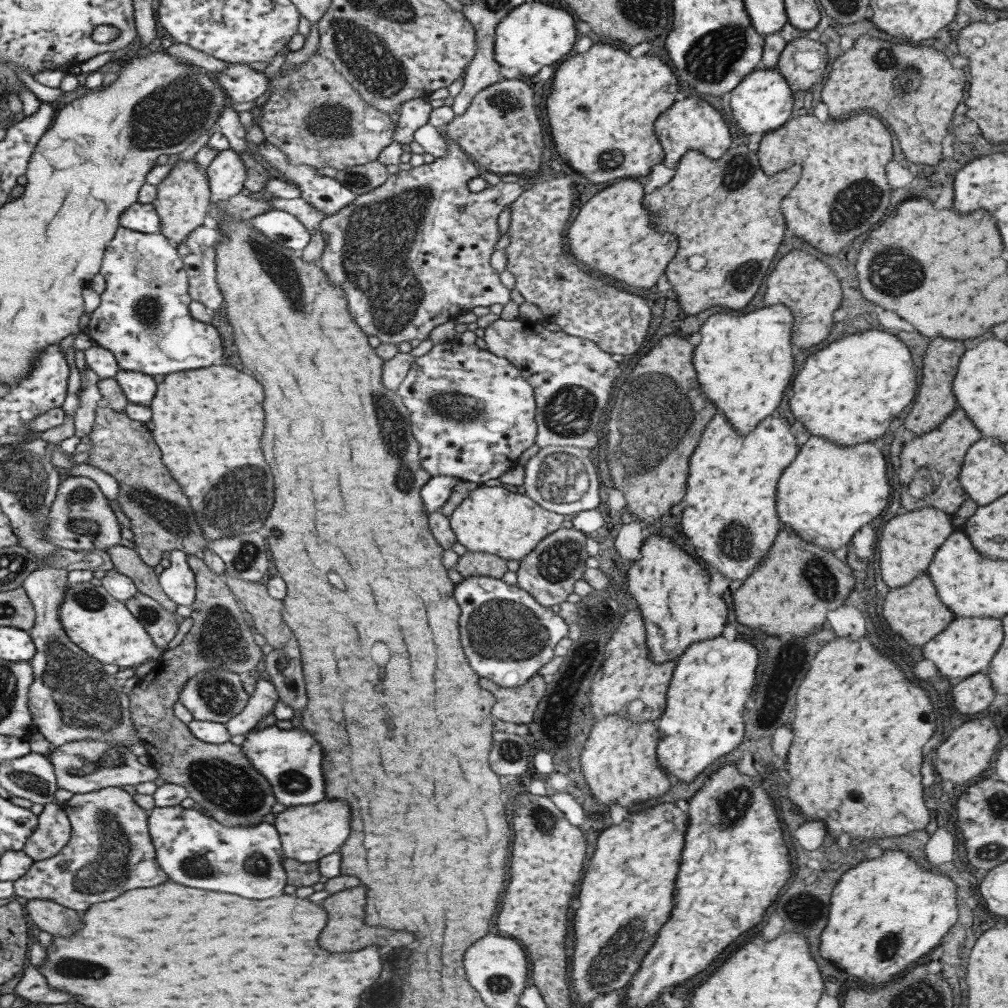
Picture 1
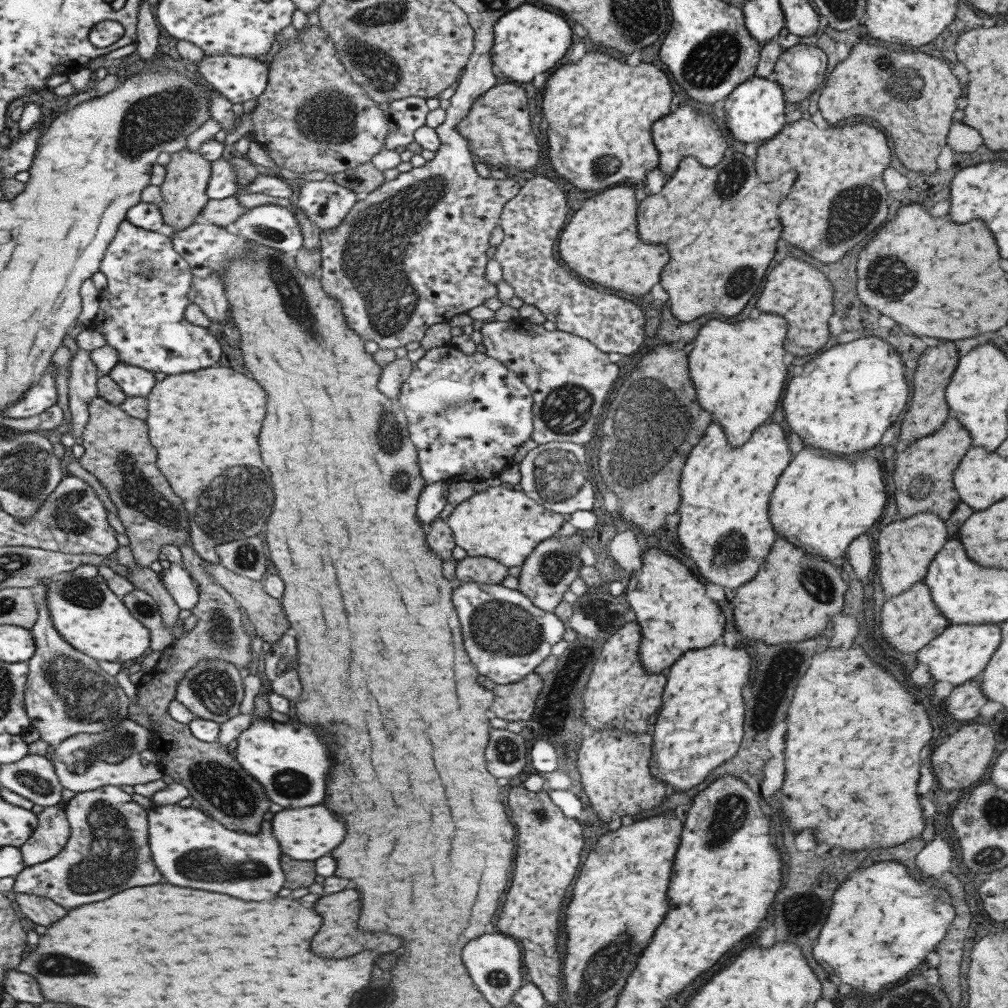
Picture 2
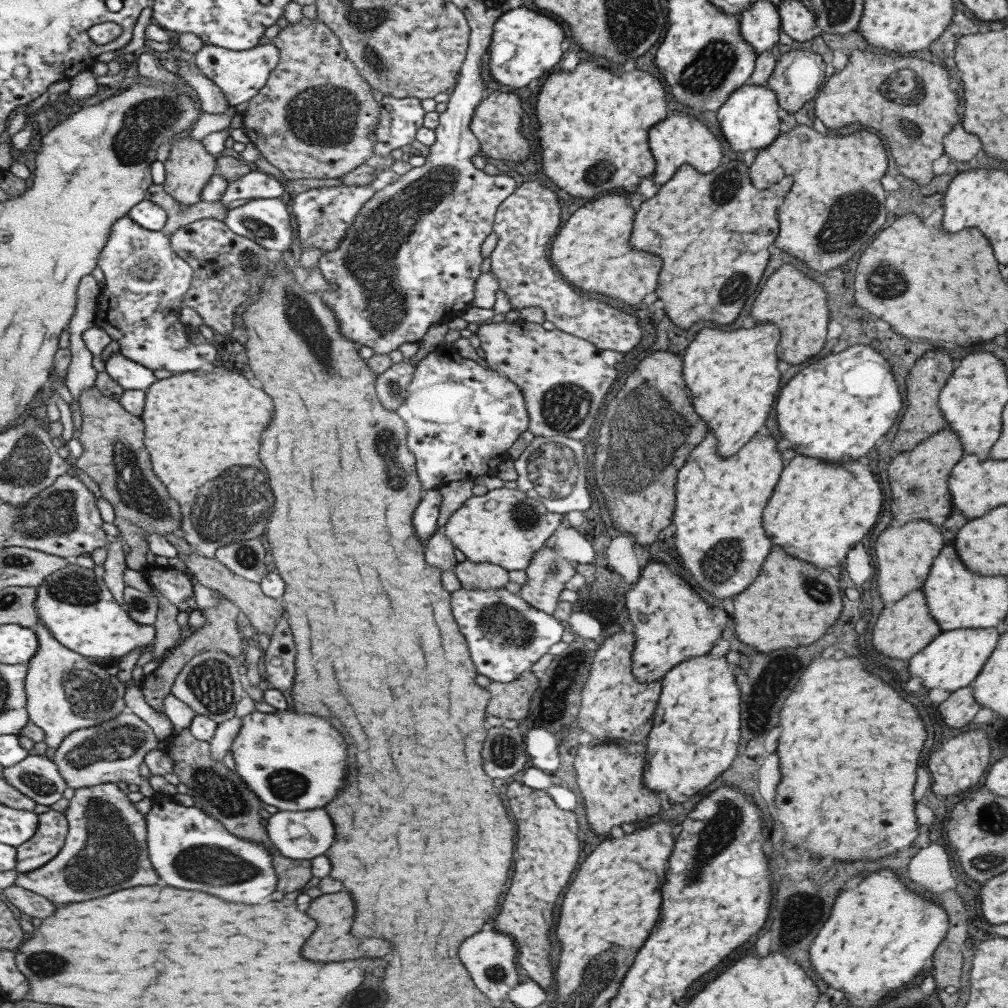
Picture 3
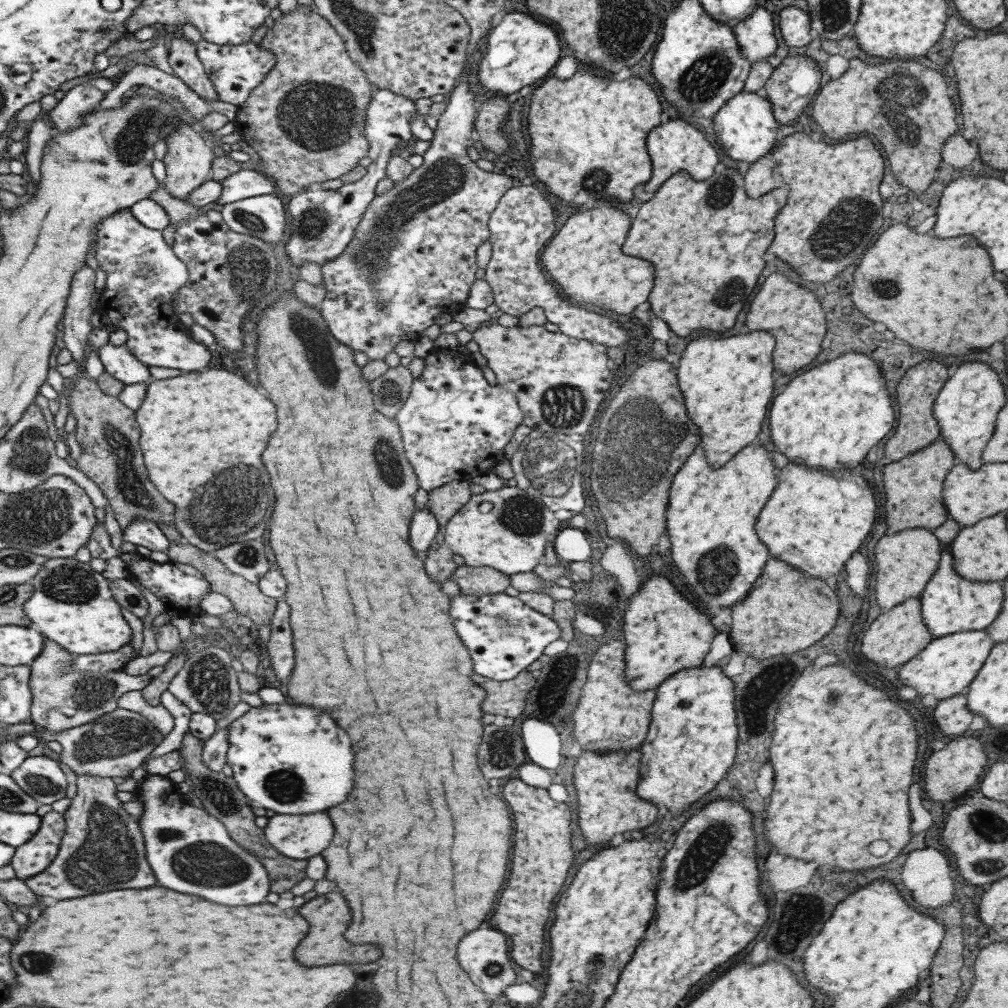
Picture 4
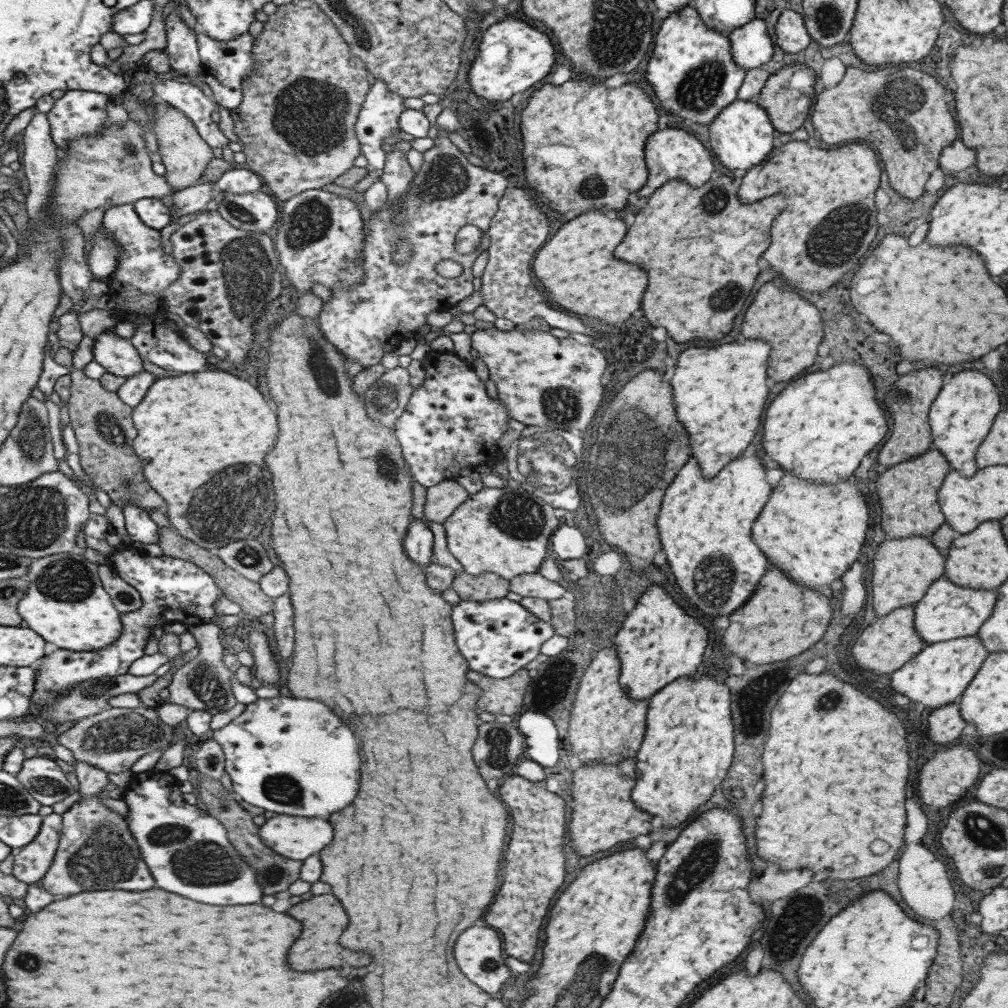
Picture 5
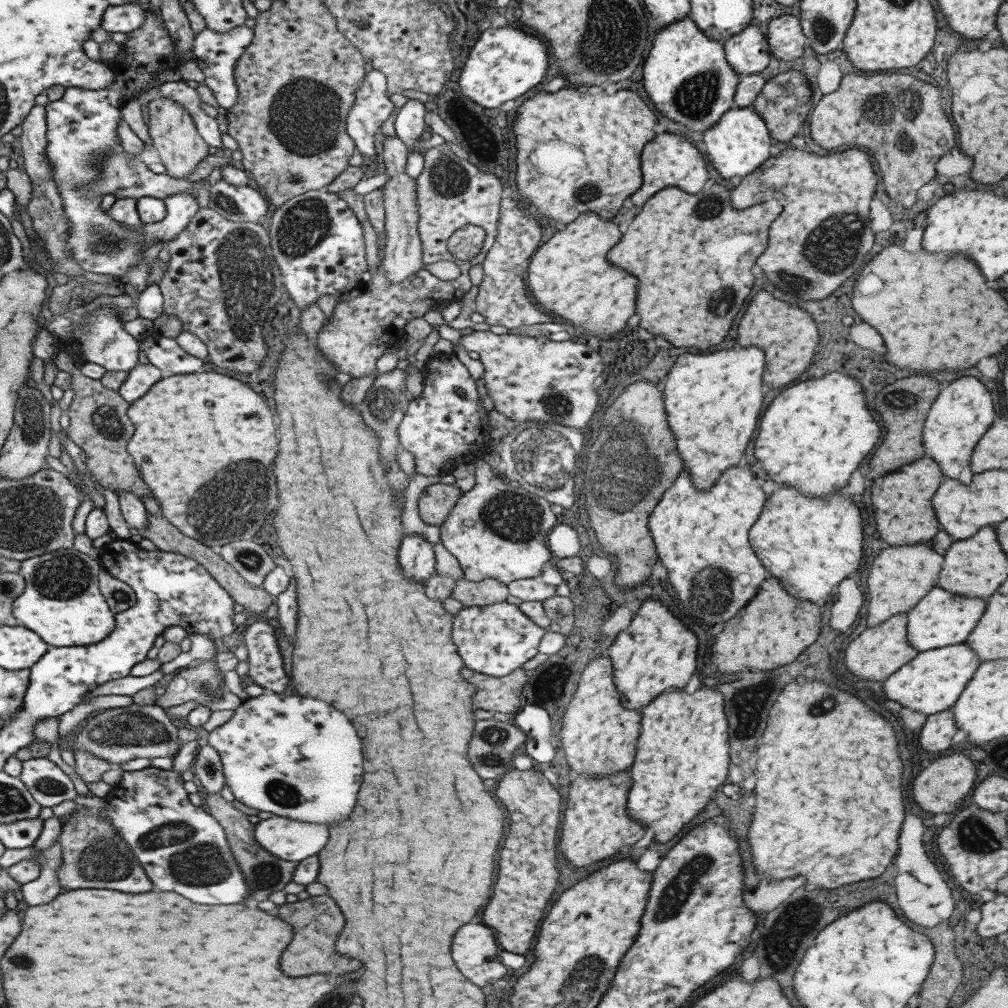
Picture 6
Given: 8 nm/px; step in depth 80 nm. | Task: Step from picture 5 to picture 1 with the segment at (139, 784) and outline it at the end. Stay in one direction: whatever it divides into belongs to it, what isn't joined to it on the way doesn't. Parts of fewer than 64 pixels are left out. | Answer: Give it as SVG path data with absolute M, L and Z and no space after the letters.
M179 805L153 807L147 815L148 833L153 845L155 861L167 874L167 878L173 880L175 884L201 888L201 890L229 892L241 898L255 898L255 900L265 900L281 894L286 880L286 873L282 868L284 856L279 835L272 824L263 821L255 825L222 825L192 807L182 808Z

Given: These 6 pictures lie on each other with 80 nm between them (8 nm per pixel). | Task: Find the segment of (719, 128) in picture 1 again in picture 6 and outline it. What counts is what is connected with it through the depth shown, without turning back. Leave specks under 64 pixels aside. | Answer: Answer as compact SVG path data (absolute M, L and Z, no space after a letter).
M674 133L655 135L640 152L641 186L629 197L632 206L642 204L656 192L676 186L687 194L695 194L708 185L707 170L701 154L693 144Z

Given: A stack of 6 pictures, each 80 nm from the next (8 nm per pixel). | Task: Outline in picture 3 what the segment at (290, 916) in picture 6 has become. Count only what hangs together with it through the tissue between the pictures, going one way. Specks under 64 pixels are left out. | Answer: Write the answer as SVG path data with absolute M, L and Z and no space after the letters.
M335 892L335 894L323 894L319 898L313 898L309 902L309 908L305 910L309 918L317 922L313 934L301 948L301 956L313 962L337 962L337 960L353 960L363 956L375 956L379 958L379 950L387 948L389 944L381 938L353 938L347 934L351 920L353 920L353 902L347 892Z

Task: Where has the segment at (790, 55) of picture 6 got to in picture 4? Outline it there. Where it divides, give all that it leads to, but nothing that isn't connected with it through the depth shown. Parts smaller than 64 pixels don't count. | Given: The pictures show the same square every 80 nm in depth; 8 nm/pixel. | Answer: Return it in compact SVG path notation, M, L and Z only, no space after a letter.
M796 6L782 8L775 26L786 46L804 47L816 38L810 30L809 15Z

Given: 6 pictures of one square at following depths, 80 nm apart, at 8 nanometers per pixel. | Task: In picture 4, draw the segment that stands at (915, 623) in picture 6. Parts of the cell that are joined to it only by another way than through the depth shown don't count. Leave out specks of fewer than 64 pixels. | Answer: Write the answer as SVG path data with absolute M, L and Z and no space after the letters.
M943 548L937 570L931 575L918 597L921 620L933 638L984 629L993 622L1001 610L1001 588L1001 582L973 582L959 576L952 569L949 548Z

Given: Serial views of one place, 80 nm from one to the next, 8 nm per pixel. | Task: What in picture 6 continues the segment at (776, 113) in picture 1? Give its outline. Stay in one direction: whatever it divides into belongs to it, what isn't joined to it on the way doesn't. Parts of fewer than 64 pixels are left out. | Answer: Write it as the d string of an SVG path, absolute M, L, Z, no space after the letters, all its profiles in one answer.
M751 105L743 108L730 107L715 124L702 132L701 138L709 166L725 180L733 176L743 178L756 170L770 157L769 148L773 142L765 123L752 111Z

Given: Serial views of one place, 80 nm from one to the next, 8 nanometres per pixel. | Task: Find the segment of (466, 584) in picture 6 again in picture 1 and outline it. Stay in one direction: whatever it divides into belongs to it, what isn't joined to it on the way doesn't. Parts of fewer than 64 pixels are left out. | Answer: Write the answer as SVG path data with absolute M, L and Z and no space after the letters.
M466 551L459 556L454 568L461 575L461 578L491 576L500 579L508 570L506 560L486 552L471 551Z

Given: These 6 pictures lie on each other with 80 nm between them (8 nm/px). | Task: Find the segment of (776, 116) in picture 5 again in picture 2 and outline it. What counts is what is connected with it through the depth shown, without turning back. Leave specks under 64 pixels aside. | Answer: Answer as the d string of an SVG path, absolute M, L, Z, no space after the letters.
M797 44L775 61L771 77L783 90L784 101L793 104L809 96L825 80L825 53L812 45Z

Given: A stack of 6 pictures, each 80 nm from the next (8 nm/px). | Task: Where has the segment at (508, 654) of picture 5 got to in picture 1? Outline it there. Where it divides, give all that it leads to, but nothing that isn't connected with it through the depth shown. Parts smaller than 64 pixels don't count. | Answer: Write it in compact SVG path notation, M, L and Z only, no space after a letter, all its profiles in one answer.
M470 576L455 584L453 598L457 602L459 616L459 636L463 654L473 668L473 672L483 679L503 688L520 687L537 670L554 656L553 647L567 636L567 625L556 613L555 608L541 606L528 592L517 585L503 583L491 576Z

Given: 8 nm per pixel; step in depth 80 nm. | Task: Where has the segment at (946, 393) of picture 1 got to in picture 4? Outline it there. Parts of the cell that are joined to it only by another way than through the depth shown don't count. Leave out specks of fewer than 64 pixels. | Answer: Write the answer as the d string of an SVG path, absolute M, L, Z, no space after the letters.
M919 362L913 368L909 368L905 376L897 382L893 400L895 404L898 400L899 404L898 424L895 424L895 432L883 446L884 453L880 456L882 463L895 462L916 450L923 449L939 437L940 431L932 415L932 404L945 380L947 380L945 366L937 362Z

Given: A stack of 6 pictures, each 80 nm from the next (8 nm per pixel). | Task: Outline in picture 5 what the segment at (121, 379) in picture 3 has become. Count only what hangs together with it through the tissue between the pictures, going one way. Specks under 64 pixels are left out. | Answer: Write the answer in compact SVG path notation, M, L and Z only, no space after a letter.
M111 327L94 338L91 354L92 360L100 364L104 372L115 376L128 378L143 371L141 358L130 344L130 339L117 336Z

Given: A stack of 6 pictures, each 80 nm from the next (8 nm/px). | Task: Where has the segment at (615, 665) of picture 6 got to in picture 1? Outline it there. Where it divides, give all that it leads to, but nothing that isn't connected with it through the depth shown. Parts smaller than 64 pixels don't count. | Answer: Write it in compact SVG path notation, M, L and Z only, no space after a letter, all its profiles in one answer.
M649 536L642 542L640 556L628 569L627 592L639 609L653 663L676 660L690 644L721 634L727 608L719 596L707 594L707 582L705 568L669 539Z

